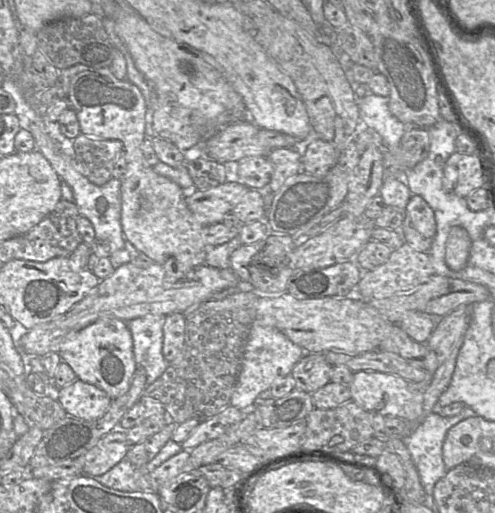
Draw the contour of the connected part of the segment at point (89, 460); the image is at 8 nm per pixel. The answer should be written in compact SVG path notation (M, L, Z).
M116 429L102 437L82 456L82 472L96 478L126 458L129 449L127 430Z

